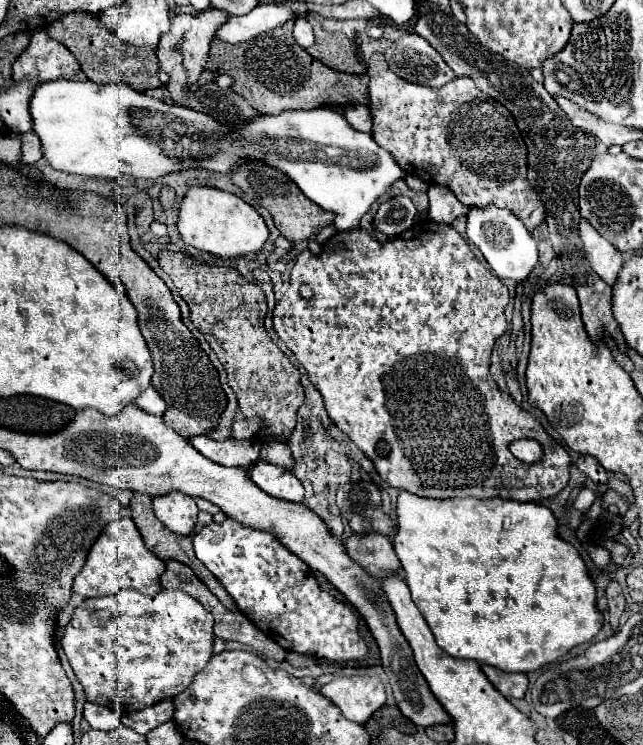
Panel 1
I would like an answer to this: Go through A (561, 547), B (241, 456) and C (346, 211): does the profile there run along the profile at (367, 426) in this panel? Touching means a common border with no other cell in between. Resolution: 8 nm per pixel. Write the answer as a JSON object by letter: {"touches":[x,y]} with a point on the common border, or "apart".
{"A":{"touches":[472,497]},"B":"apart","C":{"touches":[347,231]}}

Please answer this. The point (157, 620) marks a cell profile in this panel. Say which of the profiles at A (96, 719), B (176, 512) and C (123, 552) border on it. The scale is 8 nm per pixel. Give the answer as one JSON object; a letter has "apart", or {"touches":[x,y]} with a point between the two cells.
{"A":{"touches":[105,706]},"B":"apart","C":{"touches":[124,588]}}

